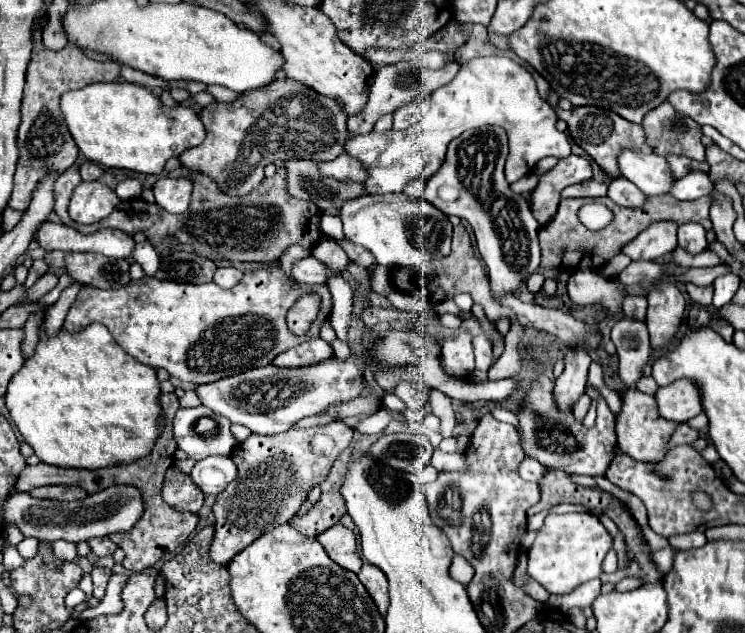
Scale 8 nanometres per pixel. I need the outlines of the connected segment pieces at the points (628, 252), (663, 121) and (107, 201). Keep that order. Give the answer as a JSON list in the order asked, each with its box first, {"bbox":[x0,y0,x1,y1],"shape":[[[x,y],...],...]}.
[{"bbox":[620,221,676,261],"shape":[[[660,221],[660,223],[652,223],[646,231],[642,231],[634,241],[626,243],[620,253],[630,257],[632,261],[640,261],[640,259],[658,259],[664,253],[672,253],[676,243],[676,223],[670,221]]]},{"bbox":[642,101,706,161],"shape":[[[668,101],[646,113],[642,119],[646,143],[656,155],[683,155],[705,161],[706,148],[702,145],[702,129],[688,115],[678,113]]]},{"bbox":[68,181,120,225],"shape":[[[100,181],[80,183],[70,199],[68,213],[76,223],[92,225],[108,217],[120,203],[118,195]]]}]

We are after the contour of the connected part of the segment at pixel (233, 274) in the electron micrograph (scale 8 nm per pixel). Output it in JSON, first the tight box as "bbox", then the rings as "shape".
{"bbox":[214,267,244,289],"shape":[[[220,267],[216,271],[216,275],[214,275],[214,283],[218,283],[222,289],[232,289],[234,285],[240,283],[242,275],[244,273],[238,271],[238,269],[234,269],[234,267]]]}

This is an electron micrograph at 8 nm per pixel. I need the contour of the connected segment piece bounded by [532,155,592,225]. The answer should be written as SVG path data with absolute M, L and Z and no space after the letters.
M570 155L558 161L556 167L540 177L538 187L532 193L532 213L540 225L546 225L558 209L560 191L572 183L588 181L592 177L590 163L584 157Z

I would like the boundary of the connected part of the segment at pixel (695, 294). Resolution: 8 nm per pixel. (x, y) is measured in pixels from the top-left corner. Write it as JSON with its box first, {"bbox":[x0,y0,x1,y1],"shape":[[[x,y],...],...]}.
{"bbox":[686,283,712,307],"shape":[[[686,283],[686,291],[688,295],[692,297],[694,303],[702,305],[702,307],[710,307],[712,305],[712,287],[698,287],[698,285],[692,285],[692,283]]]}

